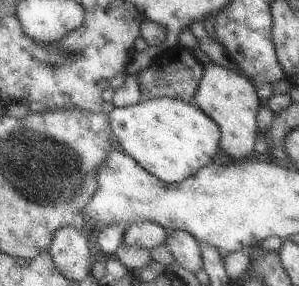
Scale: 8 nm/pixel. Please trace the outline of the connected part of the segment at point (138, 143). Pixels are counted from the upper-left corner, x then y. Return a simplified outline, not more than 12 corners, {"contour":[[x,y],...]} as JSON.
{"contour":[[159,97],[110,125],[147,172],[180,183],[211,164],[219,125]]}

